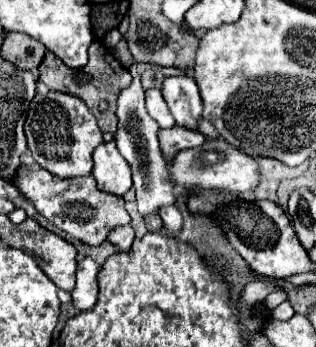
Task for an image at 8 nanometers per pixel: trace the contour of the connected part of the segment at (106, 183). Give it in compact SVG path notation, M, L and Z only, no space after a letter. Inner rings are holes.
M102 142L92 152L94 170L92 176L98 182L98 188L114 196L124 196L132 188L132 170L128 162L120 156L114 142Z

